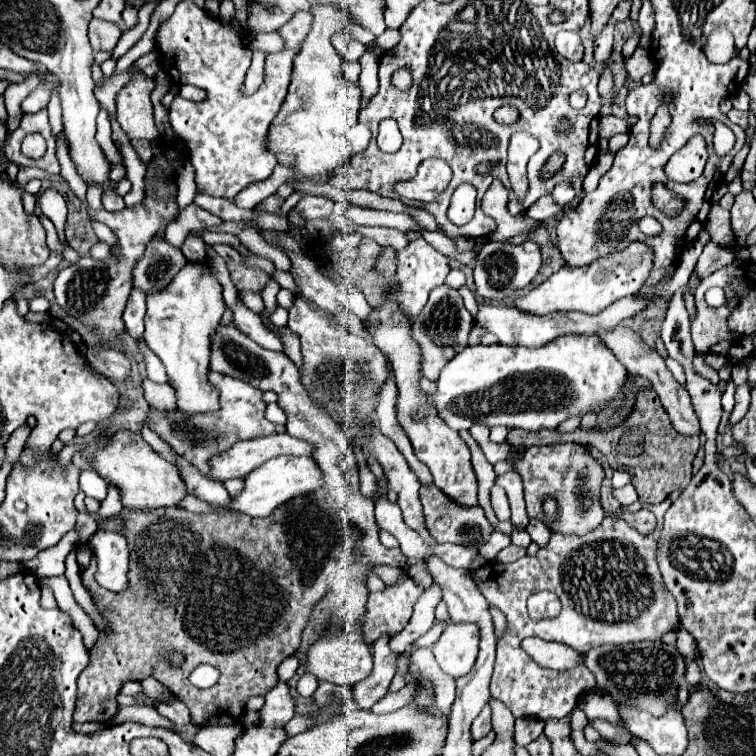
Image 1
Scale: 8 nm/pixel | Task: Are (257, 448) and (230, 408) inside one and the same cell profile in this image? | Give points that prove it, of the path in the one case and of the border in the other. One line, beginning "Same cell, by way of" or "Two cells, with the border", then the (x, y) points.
Two cells, with the border (209, 476), (209, 460), (213, 456), (222, 455), (222, 453), (228, 451), (229, 448), (232, 448), (240, 441), (267, 437), (280, 432)

